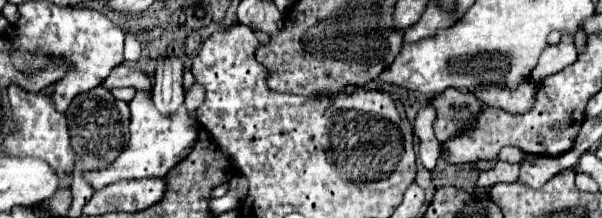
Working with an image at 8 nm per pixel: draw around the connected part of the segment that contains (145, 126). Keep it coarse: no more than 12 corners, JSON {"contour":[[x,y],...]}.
{"contour":[[151,94],[129,102],[131,140],[111,168],[91,172],[99,190],[117,180],[165,178],[197,140],[179,108],[159,116]]}

